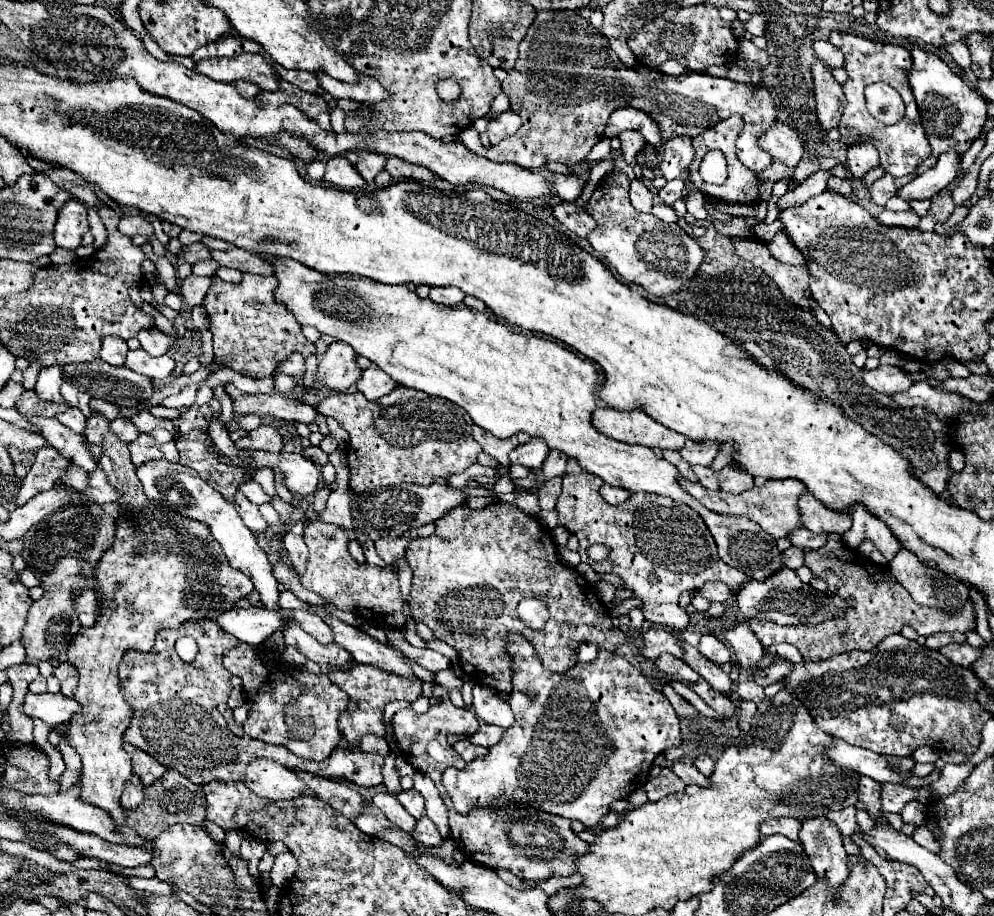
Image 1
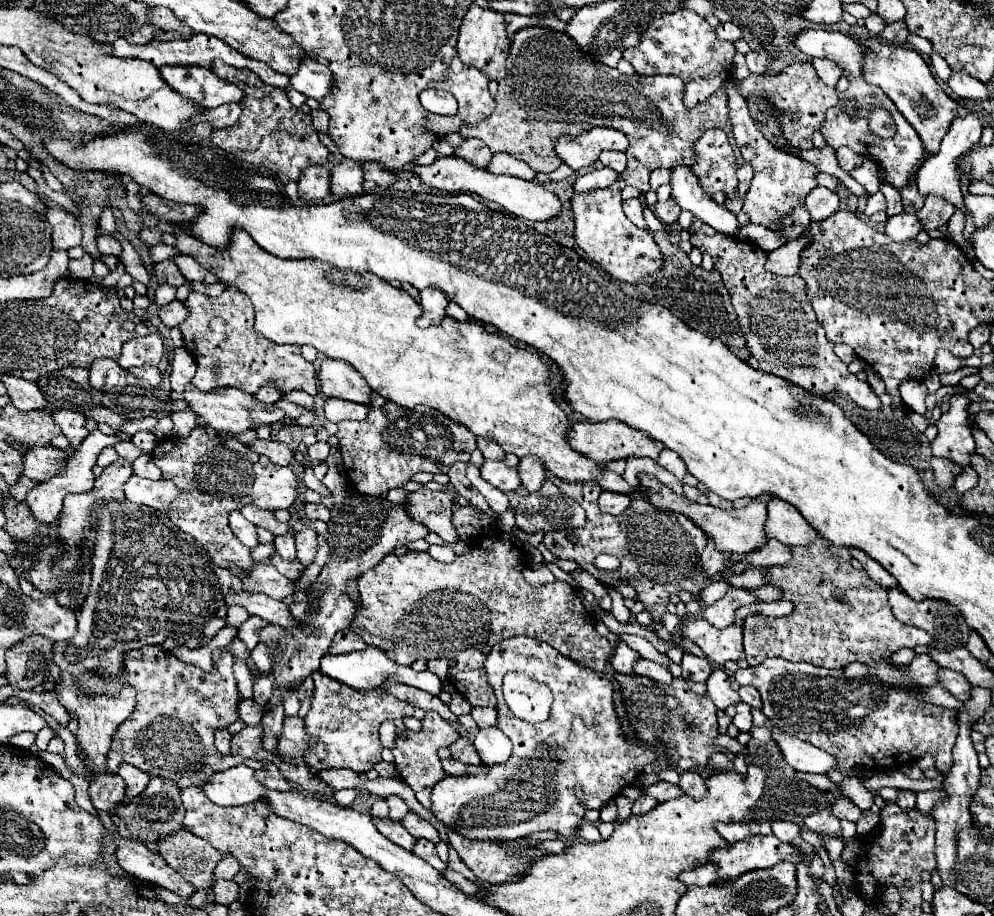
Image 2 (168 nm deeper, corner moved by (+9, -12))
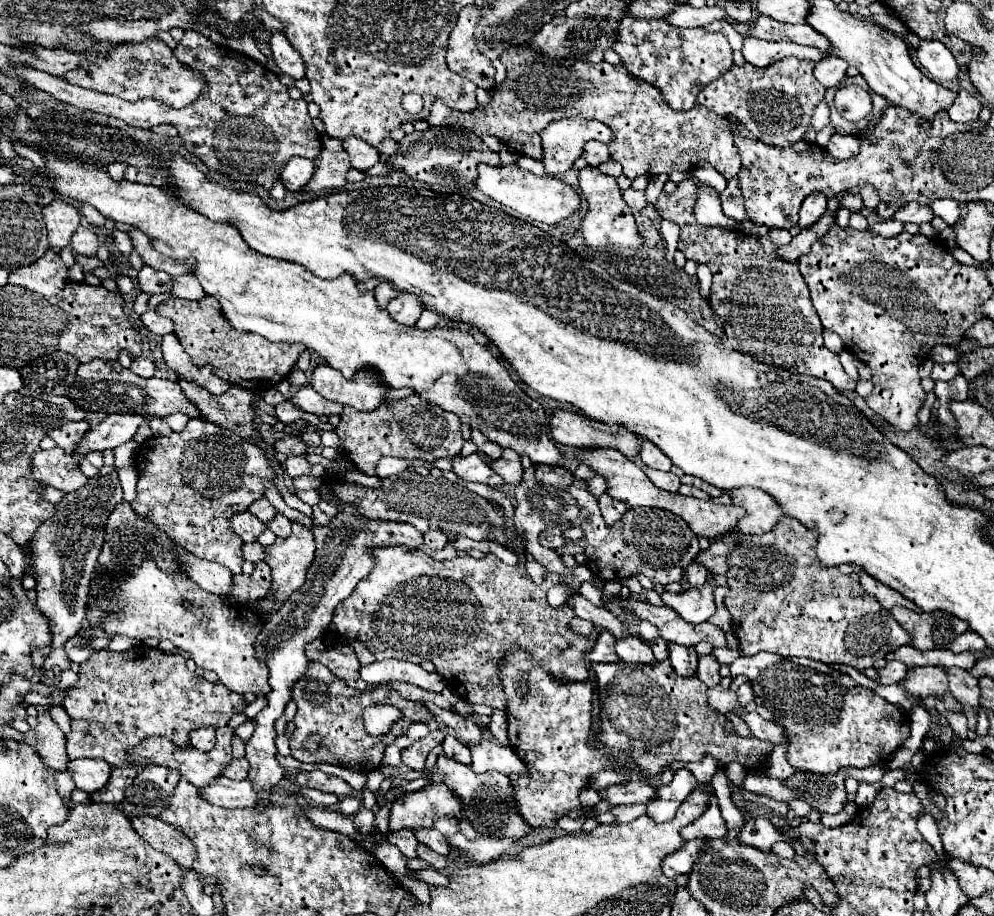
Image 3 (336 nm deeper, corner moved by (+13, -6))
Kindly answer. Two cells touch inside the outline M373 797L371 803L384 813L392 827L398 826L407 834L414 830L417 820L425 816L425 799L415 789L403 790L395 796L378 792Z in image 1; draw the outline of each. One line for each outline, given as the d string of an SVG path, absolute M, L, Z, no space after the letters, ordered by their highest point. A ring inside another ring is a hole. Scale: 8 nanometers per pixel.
M415 789L403 790L401 793L397 793L395 797L404 806L404 810L409 813L409 816L417 820L425 816L425 799Z
M378 792L373 797L371 803L384 813L384 816L391 822L392 827L398 826L407 834L414 830L417 819L405 812L404 806L396 800L394 795L387 792Z

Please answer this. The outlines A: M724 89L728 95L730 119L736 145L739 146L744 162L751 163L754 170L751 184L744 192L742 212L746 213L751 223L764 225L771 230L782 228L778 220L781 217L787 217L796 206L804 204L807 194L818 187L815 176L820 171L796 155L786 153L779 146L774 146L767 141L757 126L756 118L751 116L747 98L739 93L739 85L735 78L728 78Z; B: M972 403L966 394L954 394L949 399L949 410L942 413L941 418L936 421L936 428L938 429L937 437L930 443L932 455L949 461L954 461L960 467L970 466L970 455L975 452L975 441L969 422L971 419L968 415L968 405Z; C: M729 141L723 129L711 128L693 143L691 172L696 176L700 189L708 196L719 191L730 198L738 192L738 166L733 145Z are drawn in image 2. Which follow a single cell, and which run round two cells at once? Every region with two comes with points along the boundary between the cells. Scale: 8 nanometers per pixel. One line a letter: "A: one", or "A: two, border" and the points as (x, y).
A: one
B: one
C: one

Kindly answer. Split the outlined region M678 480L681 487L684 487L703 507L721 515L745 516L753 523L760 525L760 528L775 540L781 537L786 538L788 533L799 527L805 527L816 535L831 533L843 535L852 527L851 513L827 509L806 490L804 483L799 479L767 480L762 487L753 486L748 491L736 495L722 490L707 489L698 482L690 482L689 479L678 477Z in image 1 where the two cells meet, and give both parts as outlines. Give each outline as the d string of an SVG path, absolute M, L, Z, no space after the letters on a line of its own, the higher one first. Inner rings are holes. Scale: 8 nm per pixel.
M678 477L678 480L681 487L684 487L703 507L721 515L745 516L753 523L760 525L760 528L775 540L781 537L786 538L788 533L801 527L797 502L800 495L805 493L806 487L799 479L767 480L762 487L753 486L748 491L736 495L722 490L707 489L698 482L690 482L689 479Z
M808 490L800 495L797 507L800 510L801 527L805 527L816 535L831 533L843 535L852 527L851 513L827 509Z

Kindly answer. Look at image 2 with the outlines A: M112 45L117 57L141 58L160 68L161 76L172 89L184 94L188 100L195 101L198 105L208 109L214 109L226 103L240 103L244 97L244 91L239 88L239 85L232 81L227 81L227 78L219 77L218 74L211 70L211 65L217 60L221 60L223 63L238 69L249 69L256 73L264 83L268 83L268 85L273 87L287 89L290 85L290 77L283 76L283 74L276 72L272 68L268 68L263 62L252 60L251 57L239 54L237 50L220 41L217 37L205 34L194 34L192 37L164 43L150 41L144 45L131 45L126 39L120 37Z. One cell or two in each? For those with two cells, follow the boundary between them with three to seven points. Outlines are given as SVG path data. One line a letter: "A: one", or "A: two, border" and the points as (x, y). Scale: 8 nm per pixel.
A: two, border (159, 67), (197, 64), (210, 69)

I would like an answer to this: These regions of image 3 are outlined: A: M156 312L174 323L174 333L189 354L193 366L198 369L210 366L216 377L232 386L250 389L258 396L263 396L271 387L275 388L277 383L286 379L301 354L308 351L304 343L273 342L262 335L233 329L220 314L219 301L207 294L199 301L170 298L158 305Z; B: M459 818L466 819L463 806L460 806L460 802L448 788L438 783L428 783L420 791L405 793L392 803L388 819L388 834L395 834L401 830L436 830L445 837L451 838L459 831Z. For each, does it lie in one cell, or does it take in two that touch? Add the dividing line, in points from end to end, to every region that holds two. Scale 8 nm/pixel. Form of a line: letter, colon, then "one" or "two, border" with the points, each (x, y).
A: one
B: one

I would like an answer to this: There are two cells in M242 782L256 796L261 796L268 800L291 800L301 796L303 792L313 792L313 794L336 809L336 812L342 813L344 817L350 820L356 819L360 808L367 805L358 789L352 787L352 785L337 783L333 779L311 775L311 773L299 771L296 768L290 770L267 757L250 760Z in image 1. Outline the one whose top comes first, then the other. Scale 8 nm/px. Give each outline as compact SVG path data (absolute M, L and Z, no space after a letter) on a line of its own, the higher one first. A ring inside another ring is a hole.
M267 757L250 760L242 782L256 796L261 796L268 800L291 800L301 796L303 792L311 792L311 789L308 789L308 786L297 777L296 772Z
M296 768L292 771L297 773L297 777L311 789L313 794L329 803L336 812L342 813L347 819L356 819L360 808L367 805L358 789L352 785L337 783L333 779L311 775Z

